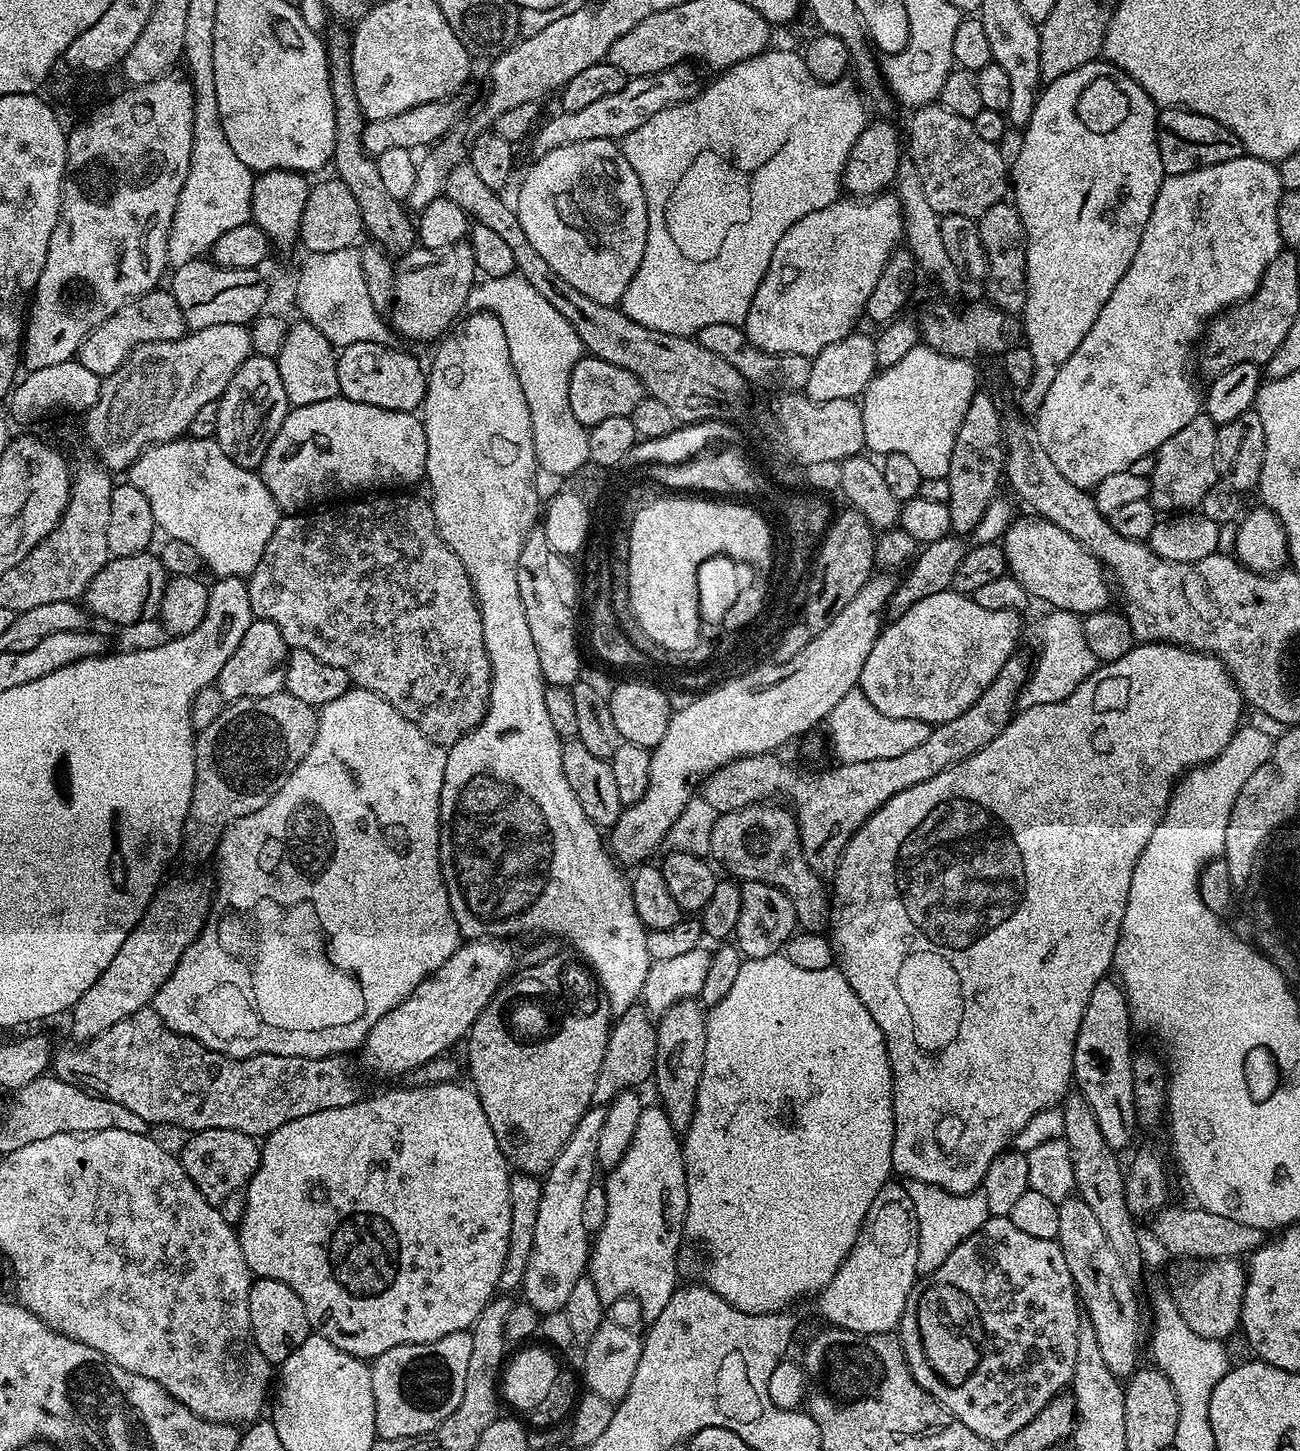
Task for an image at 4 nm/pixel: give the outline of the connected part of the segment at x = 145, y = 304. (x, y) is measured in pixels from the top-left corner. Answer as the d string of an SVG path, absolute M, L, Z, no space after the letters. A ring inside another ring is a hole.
M153 290L144 296L137 296L130 303L123 304L115 314L108 316L106 322L102 322L102 326L98 326L89 336L85 336L75 359L91 373L103 378L114 374L114 370L118 370L118 366L122 366L124 359L138 346L150 342L181 340L186 334L182 310L171 291L160 291Z

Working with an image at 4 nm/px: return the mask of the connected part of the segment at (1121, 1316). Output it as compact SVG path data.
M1069 1198L1059 1201L1059 1205L1056 1240L1066 1258L1066 1266L1070 1266L1070 1274L1076 1283L1076 1294L1082 1305L1083 1315L1088 1316L1090 1322L1094 1324L1094 1335L1098 1338L1098 1346L1102 1349L1102 1359L1105 1360L1106 1366L1110 1366L1110 1374L1118 1378L1127 1378L1136 1371L1138 1367L1136 1355L1140 1352L1140 1318L1135 1289L1123 1274L1117 1255L1107 1244L1106 1235L1102 1234L1102 1227L1090 1207L1086 1206L1086 1202L1079 1198Z

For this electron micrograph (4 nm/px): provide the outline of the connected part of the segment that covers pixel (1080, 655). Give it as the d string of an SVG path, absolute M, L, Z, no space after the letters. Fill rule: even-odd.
M1051 609L1032 628L1032 644L1036 647L1036 664L1031 665L1028 681L1020 692L1020 708L1046 706L1064 701L1082 681L1099 667L1082 631L1083 619L1074 612Z

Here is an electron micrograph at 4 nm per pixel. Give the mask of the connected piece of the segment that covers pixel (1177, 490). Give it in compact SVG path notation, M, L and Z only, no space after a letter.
M1206 414L1190 418L1178 434L1166 438L1151 461L1148 499L1164 514L1184 514L1195 509L1206 498L1206 490L1218 483L1216 470L1216 430L1218 425Z

